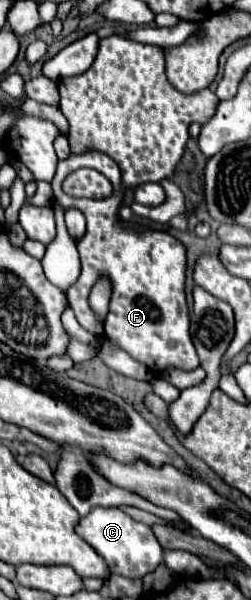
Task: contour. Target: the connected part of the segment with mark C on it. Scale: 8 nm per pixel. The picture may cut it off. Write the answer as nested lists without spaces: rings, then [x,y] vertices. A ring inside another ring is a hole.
[[[94,507],[86,517],[78,521],[76,533],[86,543],[90,543],[98,555],[104,557],[104,561],[110,567],[110,573],[128,579],[140,579],[152,573],[162,563],[162,547],[154,537],[152,527],[134,521],[132,517],[128,517],[124,511],[116,507]]]

